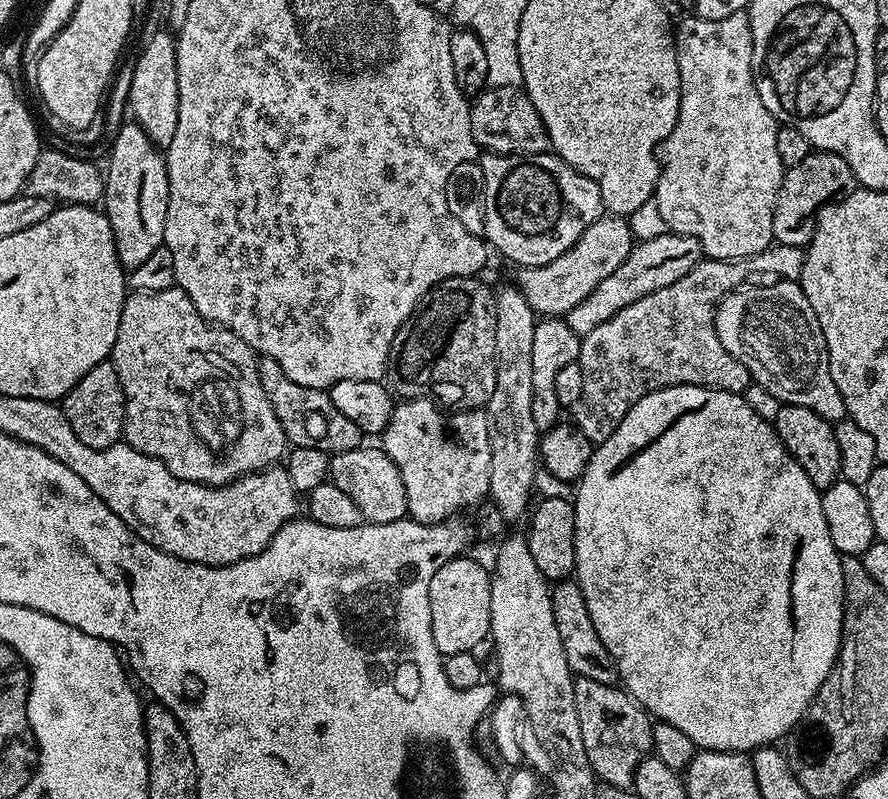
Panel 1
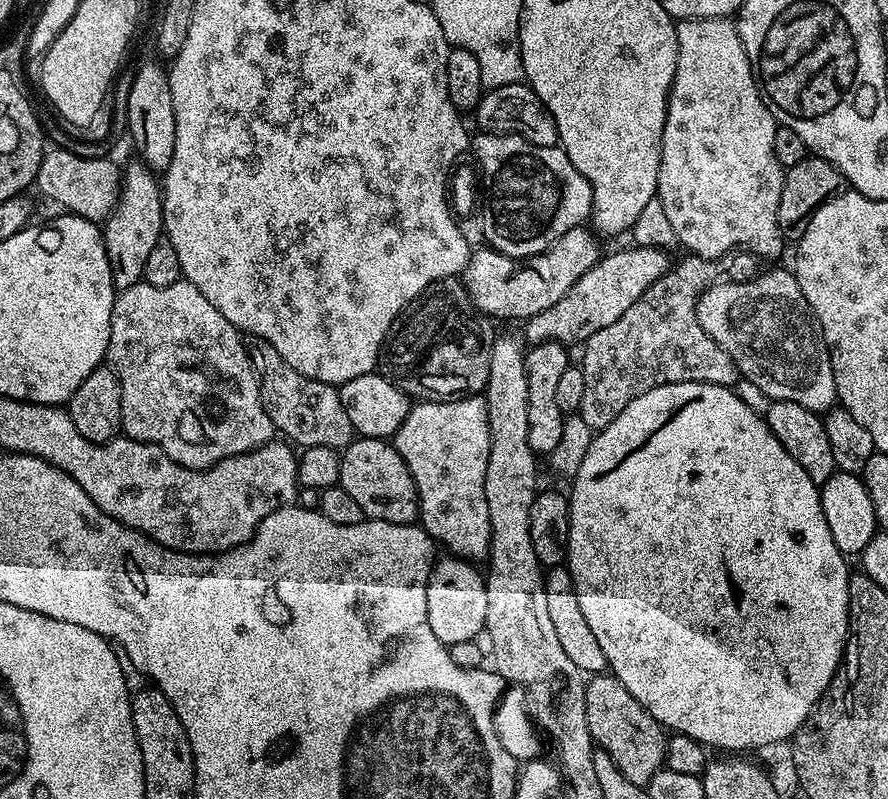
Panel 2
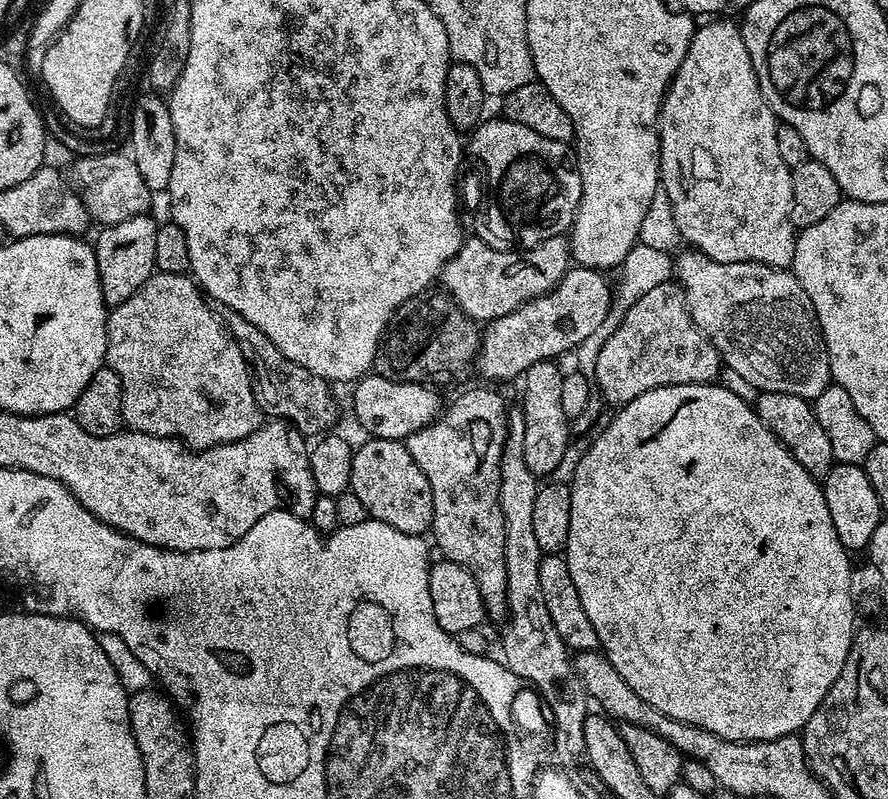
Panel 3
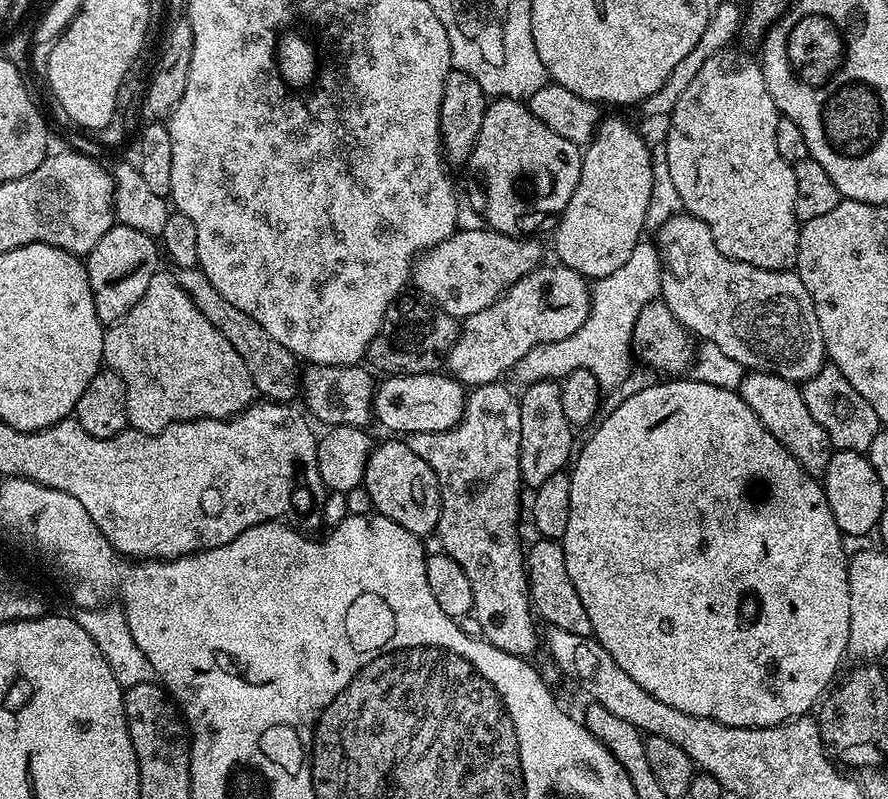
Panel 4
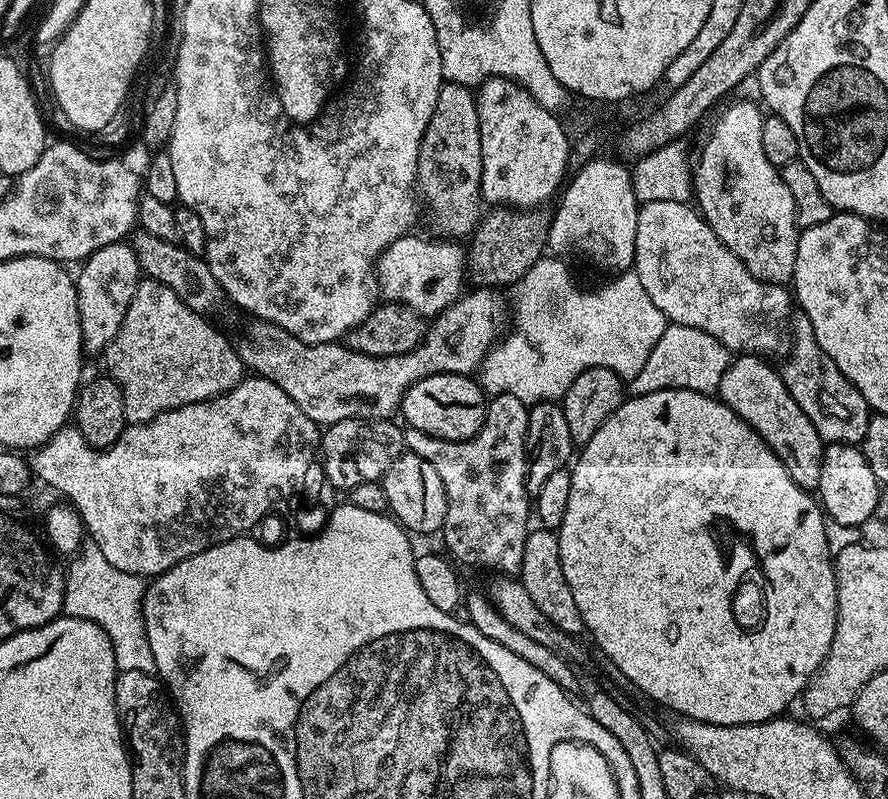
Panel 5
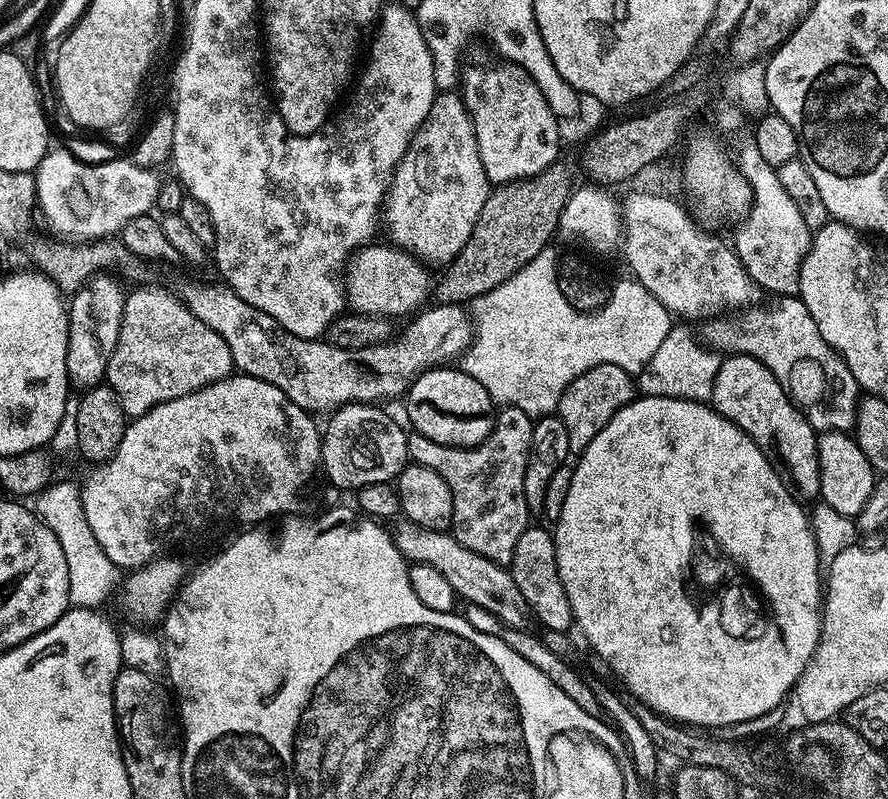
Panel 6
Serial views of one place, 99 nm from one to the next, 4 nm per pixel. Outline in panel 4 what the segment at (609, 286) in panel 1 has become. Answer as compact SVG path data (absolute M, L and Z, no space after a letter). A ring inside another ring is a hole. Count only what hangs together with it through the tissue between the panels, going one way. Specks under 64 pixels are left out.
M561 267L559 271L556 276L557 286L568 288L566 304L561 308L547 304L534 289L517 282L503 296L486 306L486 310L478 310L478 314L463 317L458 335L446 353L447 371L465 386L494 384L503 377L500 376L503 372L511 373L517 362L532 348L569 340L583 326L592 310L590 284L573 268Z

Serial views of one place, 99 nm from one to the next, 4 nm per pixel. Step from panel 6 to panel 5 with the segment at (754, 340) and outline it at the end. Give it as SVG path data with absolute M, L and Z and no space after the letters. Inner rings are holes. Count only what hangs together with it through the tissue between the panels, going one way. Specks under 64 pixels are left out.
M804 322L797 330L796 336L800 339L800 353L793 358L792 364L782 368L782 375L785 384L792 389L792 395L795 396L798 406L802 406L804 413L814 422L814 426L820 434L821 440L828 444L855 444L859 445L866 438L866 430L870 419L867 411L860 412L862 409L862 397L855 390L840 392L837 396L828 396L823 400L822 397L816 396L812 388L804 388L804 383L815 374L816 356L821 355L819 346L816 344L816 338L812 334L812 325Z

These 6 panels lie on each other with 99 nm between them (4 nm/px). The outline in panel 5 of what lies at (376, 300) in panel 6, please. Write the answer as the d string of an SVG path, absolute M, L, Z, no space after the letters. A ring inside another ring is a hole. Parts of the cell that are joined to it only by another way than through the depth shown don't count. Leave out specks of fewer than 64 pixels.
M409 234L407 236L400 236L394 242L390 242L390 246L386 251L381 254L380 257L376 259L376 267L374 269L374 275L376 278L376 286L379 292L379 295L383 297L385 301L395 302L398 304L404 304L409 310L413 313L419 314L425 318L435 317L437 314L444 311L448 308L455 300L459 300L461 296L465 295L466 288L464 288L464 276L466 280L466 252L459 248L459 243L453 242L448 238L440 238L444 240L423 240L420 236L415 236L415 234Z

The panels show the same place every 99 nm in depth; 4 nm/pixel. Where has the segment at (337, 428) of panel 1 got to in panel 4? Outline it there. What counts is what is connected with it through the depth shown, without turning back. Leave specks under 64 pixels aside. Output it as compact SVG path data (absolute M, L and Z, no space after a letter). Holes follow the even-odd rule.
M199 266L180 268L178 279L182 290L186 290L190 302L194 302L198 310L202 310L202 315L210 321L210 326L214 326L214 330L218 330L218 334L222 334L222 338L226 338L226 342L230 342L230 346L238 350L248 371L251 387L255 391L257 388L266 395L263 397L272 402L295 401L295 396L298 396L298 368L296 372L295 364L298 362L291 350L283 348L277 340L270 338L270 334L266 334L266 330L258 326L258 322L254 322L254 318L250 318L246 310L238 310L234 302L226 302L226 298L218 294L218 290L214 288L214 282L206 278L206 274Z

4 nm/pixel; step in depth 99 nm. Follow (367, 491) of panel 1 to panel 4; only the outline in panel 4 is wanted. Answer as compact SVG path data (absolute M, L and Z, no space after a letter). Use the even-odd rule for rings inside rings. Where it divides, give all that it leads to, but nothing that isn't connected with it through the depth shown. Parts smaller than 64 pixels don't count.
M388 438L385 444L380 443L373 449L372 456L368 459L368 465L364 471L364 482L362 487L368 491L372 500L372 507L377 513L394 522L398 522L410 534L424 538L427 532L435 533L440 523L440 480L436 472L423 460L403 439Z

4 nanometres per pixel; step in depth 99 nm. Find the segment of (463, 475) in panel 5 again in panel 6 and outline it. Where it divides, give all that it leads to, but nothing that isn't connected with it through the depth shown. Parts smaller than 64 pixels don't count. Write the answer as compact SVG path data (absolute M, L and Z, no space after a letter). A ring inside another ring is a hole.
M501 407L495 413L492 433L472 448L451 448L415 430L408 432L409 461L430 466L450 486L450 498L454 498L452 537L462 542L466 550L474 550L474 554L482 554L482 558L490 558L495 564L511 565L514 546L530 527L522 482L526 478L528 453L532 451L533 423L533 417L522 410Z

